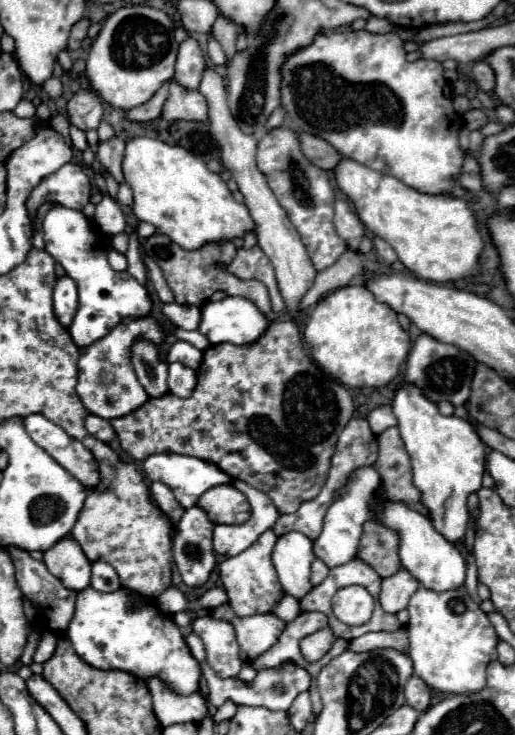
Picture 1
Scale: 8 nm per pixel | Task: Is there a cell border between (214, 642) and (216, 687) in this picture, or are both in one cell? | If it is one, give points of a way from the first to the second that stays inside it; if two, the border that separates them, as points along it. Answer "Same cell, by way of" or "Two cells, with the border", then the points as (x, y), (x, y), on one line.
Two cells, with the border (190, 631), (195, 632), (203, 641), (206, 660), (219, 677), (238, 677)

